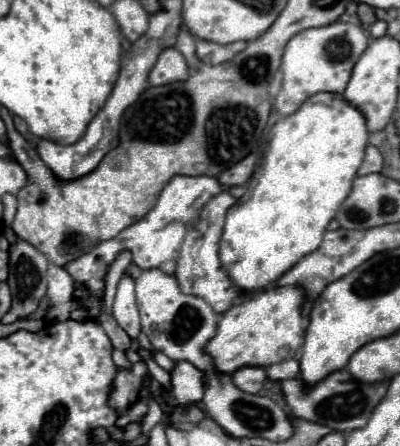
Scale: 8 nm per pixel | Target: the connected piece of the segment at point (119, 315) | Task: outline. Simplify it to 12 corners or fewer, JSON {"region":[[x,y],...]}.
{"region":[[124,275],[114,305],[114,319],[136,339],[140,335],[134,305],[134,281]]}

